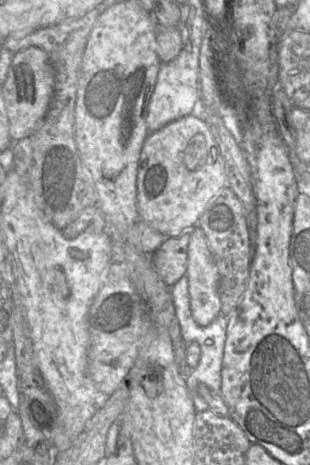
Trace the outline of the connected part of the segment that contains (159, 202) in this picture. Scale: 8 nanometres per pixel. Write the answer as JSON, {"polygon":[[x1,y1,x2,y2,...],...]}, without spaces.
{"polygon":[[189,114,149,133,140,155,137,176,139,220,166,237,192,230,215,197,228,186,226,164,207,122]]}

